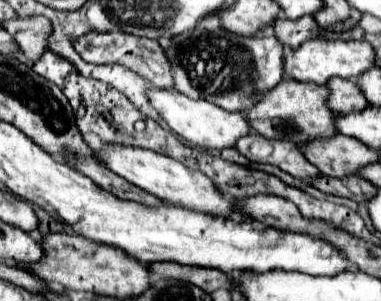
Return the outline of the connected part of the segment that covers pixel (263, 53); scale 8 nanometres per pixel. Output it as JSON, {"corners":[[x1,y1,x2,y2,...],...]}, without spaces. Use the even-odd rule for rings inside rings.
{"corners":[[272,26,247,38,227,30,209,32,197,28,191,34,173,36,165,54,173,70,177,92,191,98,203,98,229,112,247,112,261,94,283,80,283,46]]}

